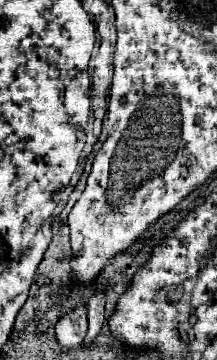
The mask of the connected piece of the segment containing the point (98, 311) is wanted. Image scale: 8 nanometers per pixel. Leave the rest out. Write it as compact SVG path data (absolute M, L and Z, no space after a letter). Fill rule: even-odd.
M98 292L90 302L88 302L88 334L84 344L90 344L102 330L104 326L104 294Z

